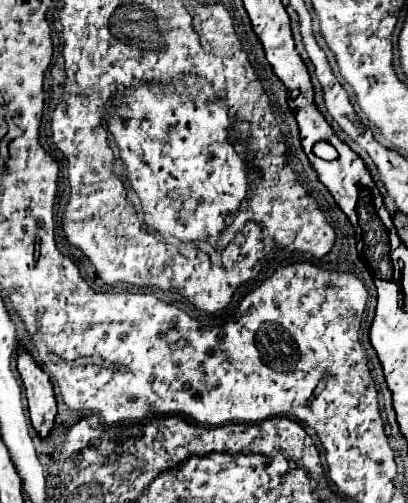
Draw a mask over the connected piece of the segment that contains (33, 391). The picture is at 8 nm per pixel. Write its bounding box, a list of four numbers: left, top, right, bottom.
[18,348,56,438]

